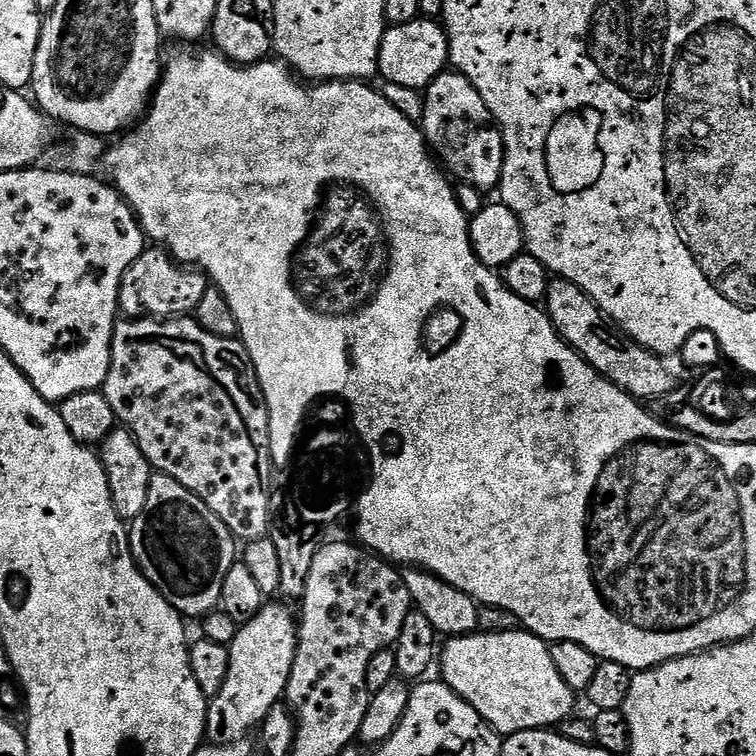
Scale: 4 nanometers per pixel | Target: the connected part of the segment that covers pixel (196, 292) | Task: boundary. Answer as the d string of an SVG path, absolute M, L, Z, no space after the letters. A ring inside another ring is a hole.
M148 246L122 278L119 311L128 318L188 318L195 313L202 294L206 294L209 287L210 281L203 272L173 260L163 247Z

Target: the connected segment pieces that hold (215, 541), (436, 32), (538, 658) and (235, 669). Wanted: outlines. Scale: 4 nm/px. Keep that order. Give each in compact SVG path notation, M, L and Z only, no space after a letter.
M159 474L153 475L152 481L150 482L150 490L146 490L146 506L142 506L142 514L138 514L138 518L131 521L130 543L132 546L132 556L135 558L140 572L159 590L162 598L166 598L166 602L170 602L170 606L174 606L177 612L185 618L191 618L191 616L204 618L219 605L220 595L222 594L222 581L226 578L226 570L230 570L230 566L237 563L238 560L237 541L234 539L232 531L220 521L218 514L214 514L214 510L210 510L210 506L206 506L206 502L202 502L202 498L190 494L190 490L186 490L186 486L174 482L174 478Z
M417 18L383 29L378 49L378 72L400 88L427 89L434 78L449 67L448 34L443 23L432 18Z
M477 630L471 636L453 636L447 641L448 644L443 645L442 651L438 656L438 672L442 675L443 683L447 684L450 690L454 690L454 694L458 694L470 706L474 706L474 710L478 710L478 714L497 734L507 738L513 736L516 732L525 732L526 730L552 730L564 723L573 715L572 707L578 700L577 693L572 691L570 686L566 686L566 682L562 682L562 674L558 674L558 669L554 666L554 658L550 658L550 647L539 636L535 636L533 632L527 630L519 630L520 632L484 632L485 630Z
M265 603L250 622L239 625L236 637L227 645L228 669L222 690L208 702L204 731L208 744L232 744L247 737L248 731L259 729L270 710L285 699L290 670L296 657L298 620L283 603Z

